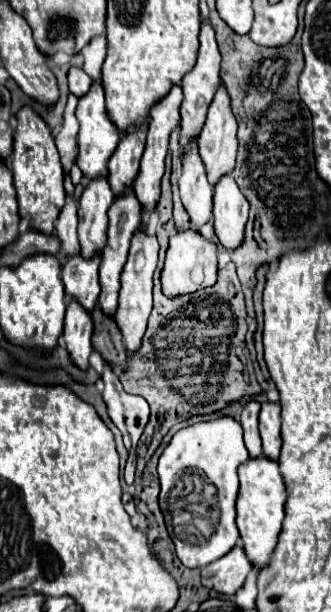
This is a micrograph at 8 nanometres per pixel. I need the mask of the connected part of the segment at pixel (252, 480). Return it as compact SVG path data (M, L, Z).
M264 455L258 459L250 459L246 465L238 469L240 491L236 499L236 527L240 531L242 549L256 569L264 569L270 565L270 557L276 549L278 535L284 519L284 495L286 487L282 475L278 471L278 463L266 459Z

